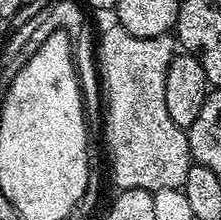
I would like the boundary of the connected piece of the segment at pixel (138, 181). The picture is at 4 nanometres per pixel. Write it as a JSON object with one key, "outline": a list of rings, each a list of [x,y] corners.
{"outline":[[[120,27],[112,28],[102,35],[97,45],[97,69],[101,72],[99,88],[103,94],[103,134],[113,181],[118,190],[145,189],[154,195],[161,195],[164,189],[180,190],[191,164],[189,138],[186,130],[180,129],[175,119],[171,119],[167,113],[167,99],[163,99],[163,91],[167,87],[167,69],[175,55],[174,38],[169,35],[140,37]]]}

